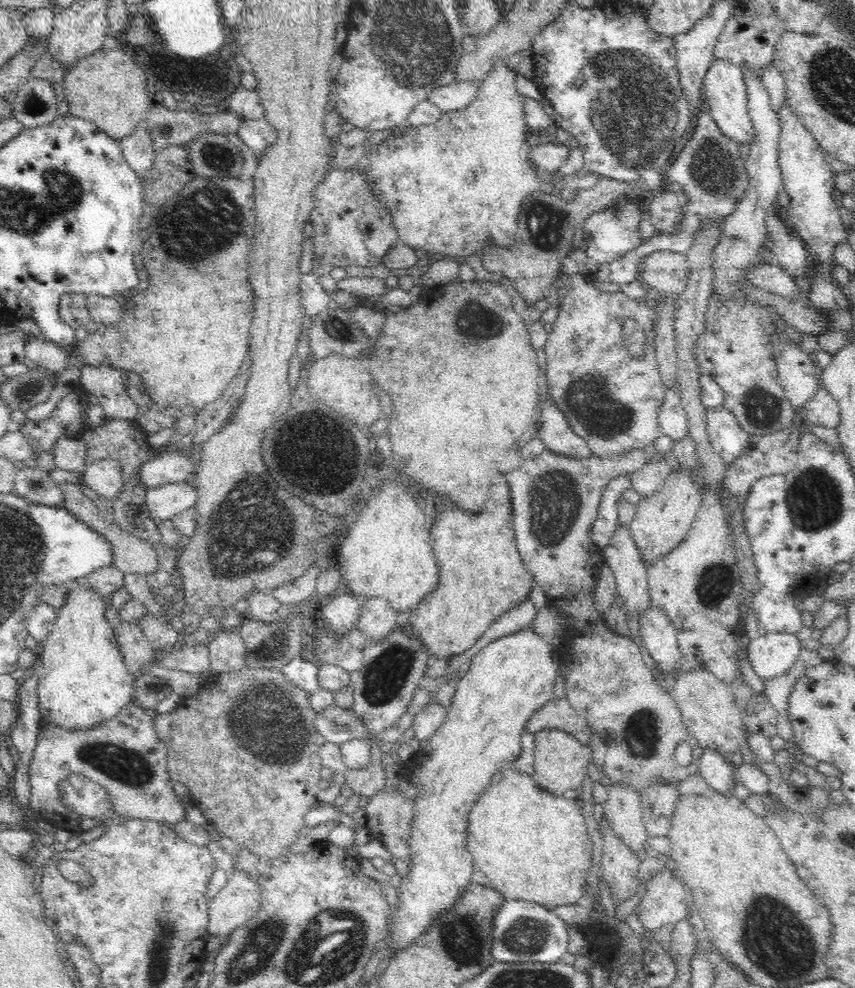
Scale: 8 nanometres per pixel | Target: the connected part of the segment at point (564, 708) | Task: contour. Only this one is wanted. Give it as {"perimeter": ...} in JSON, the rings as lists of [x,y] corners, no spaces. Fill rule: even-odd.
{"perimeter":[[[554,698],[538,708],[529,718],[525,730],[532,735],[547,729],[557,729],[578,739],[583,745],[590,745],[591,726],[576,712],[564,698]]]}

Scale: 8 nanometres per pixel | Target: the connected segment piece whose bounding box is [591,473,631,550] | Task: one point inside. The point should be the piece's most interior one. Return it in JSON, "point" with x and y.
{"point":[603,528]}

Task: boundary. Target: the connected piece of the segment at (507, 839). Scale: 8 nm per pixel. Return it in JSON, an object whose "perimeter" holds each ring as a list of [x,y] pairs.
{"perimeter":[[[510,768],[496,771],[492,788],[486,796],[478,798],[474,810],[470,812],[468,824],[468,850],[474,856],[476,864],[484,868],[496,890],[500,890],[506,900],[525,900],[541,904],[549,910],[557,906],[576,905],[582,896],[586,896],[587,886],[584,875],[592,865],[592,839],[588,835],[586,823],[578,800],[564,800],[544,792],[533,775]]]}

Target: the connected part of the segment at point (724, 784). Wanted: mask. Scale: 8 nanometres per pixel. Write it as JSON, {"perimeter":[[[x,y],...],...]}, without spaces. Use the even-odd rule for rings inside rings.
{"perimeter":[[[704,749],[698,762],[699,774],[704,778],[710,789],[719,794],[732,794],[734,786],[734,770],[723,755],[713,750]]]}

